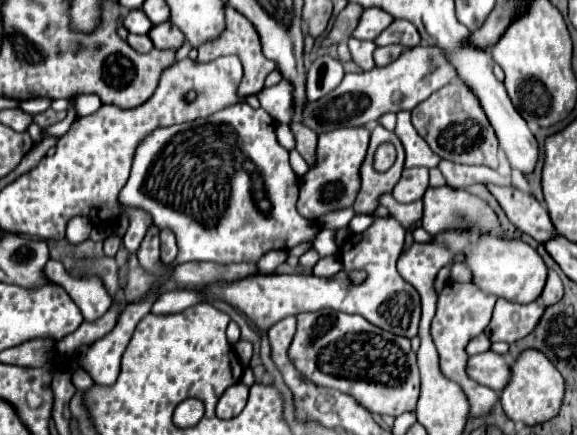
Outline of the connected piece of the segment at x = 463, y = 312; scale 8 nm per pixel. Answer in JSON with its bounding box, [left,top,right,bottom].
[432,282,498,416]

